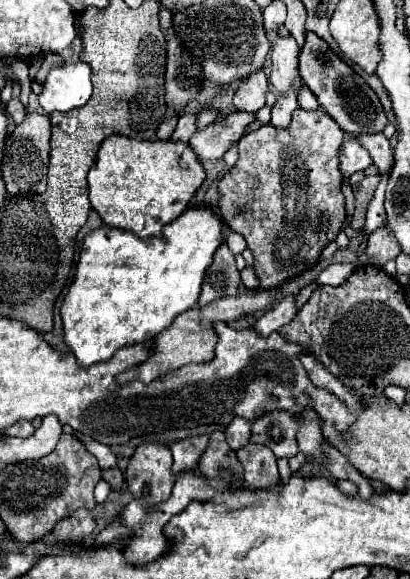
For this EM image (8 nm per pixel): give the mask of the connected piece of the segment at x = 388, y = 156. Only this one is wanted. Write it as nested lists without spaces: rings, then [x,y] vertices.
[[[367,134],[367,136],[349,136],[357,140],[369,154],[373,164],[379,168],[379,172],[389,172],[393,166],[393,154],[389,150],[389,140],[383,134]]]

